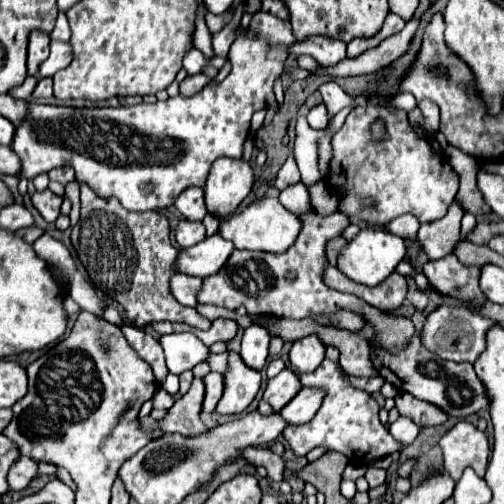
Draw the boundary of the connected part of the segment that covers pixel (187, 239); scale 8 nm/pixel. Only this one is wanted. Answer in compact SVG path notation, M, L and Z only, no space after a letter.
M182 220L176 228L176 240L182 248L190 248L198 242L202 242L206 238L206 230L202 222L190 222L190 220Z

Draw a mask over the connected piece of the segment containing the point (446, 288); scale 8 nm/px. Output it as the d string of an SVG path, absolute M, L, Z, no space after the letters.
M454 254L428 260L422 270L438 292L466 302L484 302L484 294L478 290L478 268L462 266Z

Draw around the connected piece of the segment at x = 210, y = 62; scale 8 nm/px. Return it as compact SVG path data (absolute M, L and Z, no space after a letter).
M192 48L186 58L184 58L184 68L188 74L198 74L202 72L206 66L214 66L214 68L222 68L222 64L226 62L226 58L220 58L220 56L212 56L212 58L206 58L198 48Z

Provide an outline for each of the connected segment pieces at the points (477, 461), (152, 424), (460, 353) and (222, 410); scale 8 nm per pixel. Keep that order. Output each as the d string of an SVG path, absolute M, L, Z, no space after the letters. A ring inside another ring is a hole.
M460 420L440 438L440 448L444 452L443 467L455 481L460 479L466 466L472 466L478 476L484 476L490 446L486 434L480 432L474 424ZM446 460L452 460L454 466L448 466Z
M194 378L190 390L174 402L174 406L166 412L162 420L154 420L147 416L140 418L142 430L150 434L150 430L162 430L162 432L180 432L180 434L200 434L202 430L208 430L202 420L200 420L200 408L202 408L202 398L204 398L204 386L202 378Z
M440 306L436 310L432 310L426 320L424 320L424 328L420 332L420 340L422 344L438 354L444 360L454 360L454 362L472 362L478 358L478 354L482 354L482 350L486 348L486 332L488 328L496 324L490 318L484 318L480 314L474 314L468 308L458 308L458 306Z
M228 352L228 370L224 372L224 394L216 406L218 414L240 414L250 406L260 390L260 372L244 364L238 352Z

